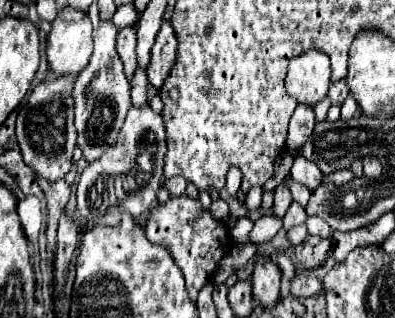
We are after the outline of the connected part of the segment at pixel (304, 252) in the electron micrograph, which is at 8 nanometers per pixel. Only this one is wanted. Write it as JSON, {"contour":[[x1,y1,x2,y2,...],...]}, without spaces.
{"contour":[[308,236,302,244,298,244,294,248,294,262,302,270,312,270,312,268,324,264,330,248,332,248,332,240,330,238,322,240,318,236]]}

